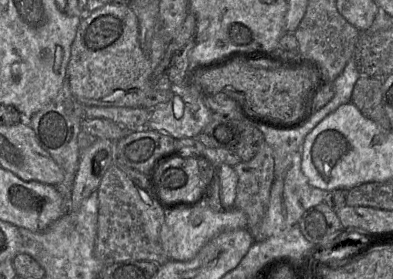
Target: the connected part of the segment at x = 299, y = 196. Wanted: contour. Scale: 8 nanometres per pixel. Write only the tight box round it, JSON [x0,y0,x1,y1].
[255,151,327,242]

